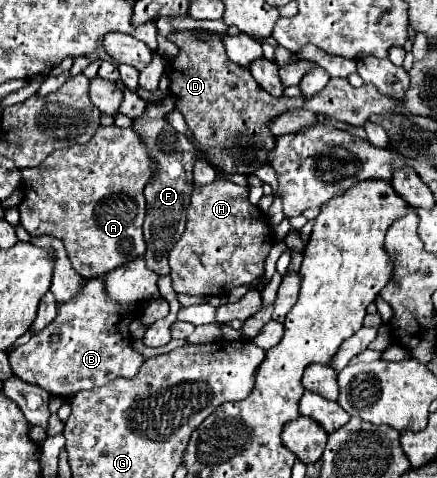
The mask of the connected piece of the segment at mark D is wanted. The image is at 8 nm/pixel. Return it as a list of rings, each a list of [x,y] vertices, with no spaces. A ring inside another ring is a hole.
[[[173,31],[169,41],[179,47],[179,55],[165,65],[165,75],[171,81],[169,91],[177,109],[185,117],[199,153],[209,165],[225,173],[251,175],[255,169],[267,165],[269,149],[275,145],[275,135],[269,133],[269,121],[273,121],[277,113],[287,113],[289,109],[309,109],[311,97],[299,95],[289,99],[265,93],[251,77],[249,69],[229,61],[225,45],[217,33],[207,39],[197,39],[191,31]]]

